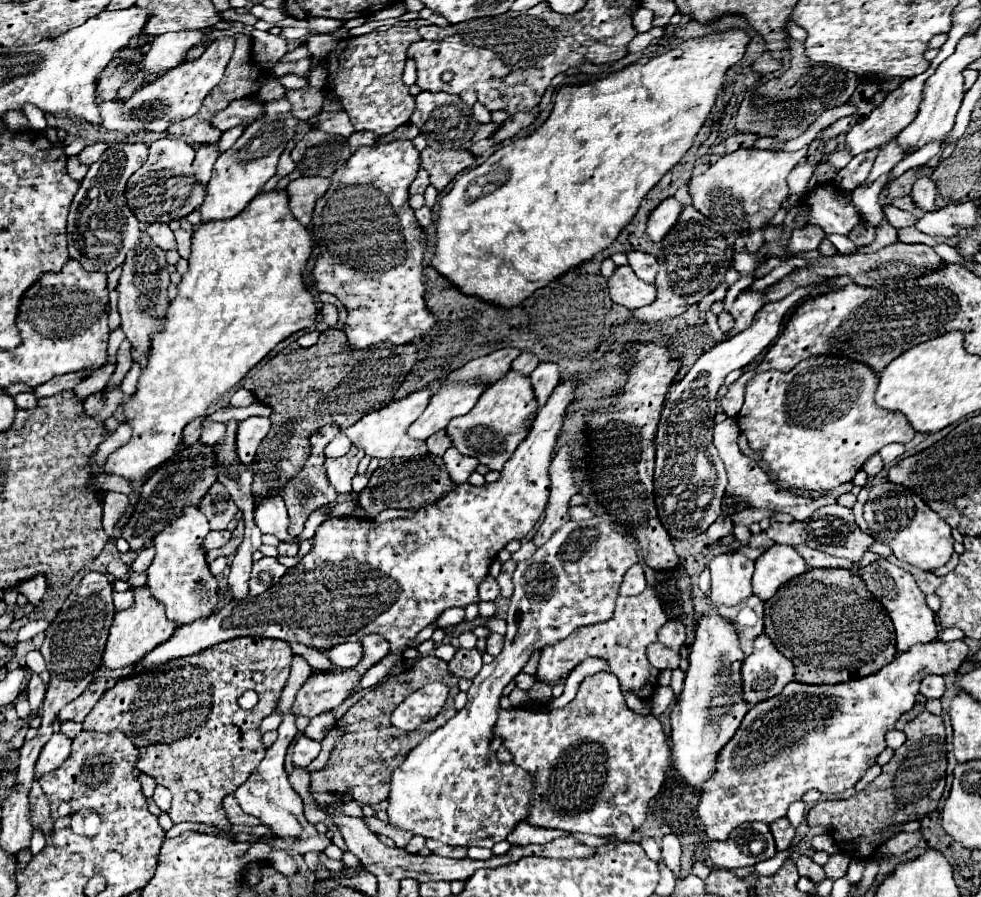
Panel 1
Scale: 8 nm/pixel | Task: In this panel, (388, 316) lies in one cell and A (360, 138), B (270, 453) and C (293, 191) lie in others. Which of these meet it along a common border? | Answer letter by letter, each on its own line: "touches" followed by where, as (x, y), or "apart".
A: touches (363, 145)
B: touches (371, 345)
C: touches (316, 199)

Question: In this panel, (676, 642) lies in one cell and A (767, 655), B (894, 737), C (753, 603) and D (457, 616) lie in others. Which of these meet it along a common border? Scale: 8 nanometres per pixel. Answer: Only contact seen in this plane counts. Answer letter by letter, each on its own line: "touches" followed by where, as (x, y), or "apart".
A: apart
B: apart
C: apart
D: apart

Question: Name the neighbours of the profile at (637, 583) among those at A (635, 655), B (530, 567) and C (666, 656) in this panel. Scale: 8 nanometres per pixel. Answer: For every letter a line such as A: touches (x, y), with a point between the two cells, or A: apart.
A: touches (633, 594)
B: touches (622, 576)
C: apart

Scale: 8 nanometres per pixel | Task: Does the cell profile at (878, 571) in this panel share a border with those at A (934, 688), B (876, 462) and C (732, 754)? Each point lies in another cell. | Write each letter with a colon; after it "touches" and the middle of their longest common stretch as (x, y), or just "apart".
A: apart
B: apart
C: touches (915, 644)

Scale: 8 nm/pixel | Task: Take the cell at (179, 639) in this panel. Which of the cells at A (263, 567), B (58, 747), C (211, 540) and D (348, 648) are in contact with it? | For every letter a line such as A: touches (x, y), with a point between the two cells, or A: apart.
A: touches (270, 587)
B: apart
C: apart
D: touches (341, 643)

